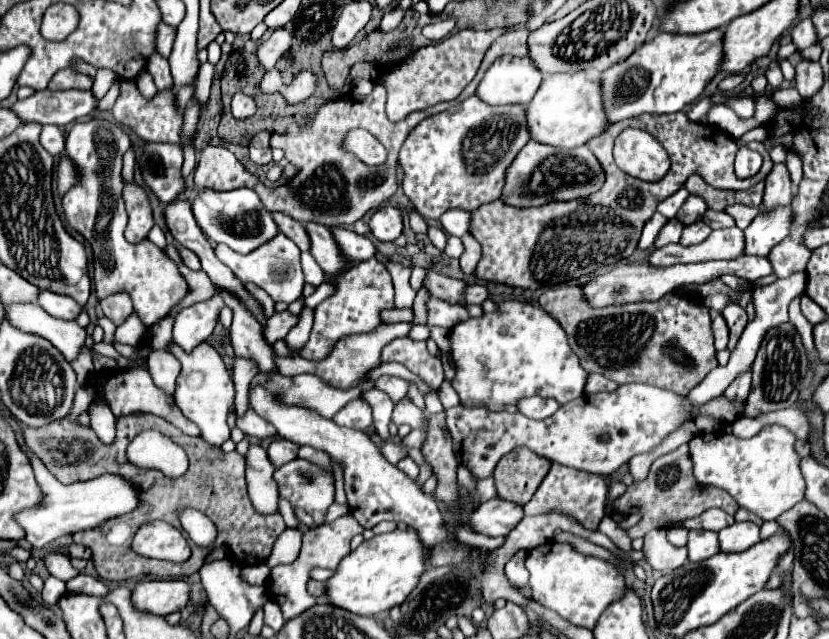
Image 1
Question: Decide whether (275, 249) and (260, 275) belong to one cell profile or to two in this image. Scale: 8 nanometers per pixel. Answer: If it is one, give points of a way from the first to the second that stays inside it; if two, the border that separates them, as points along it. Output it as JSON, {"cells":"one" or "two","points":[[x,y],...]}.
{"cells":"one","points":[[265,261]]}

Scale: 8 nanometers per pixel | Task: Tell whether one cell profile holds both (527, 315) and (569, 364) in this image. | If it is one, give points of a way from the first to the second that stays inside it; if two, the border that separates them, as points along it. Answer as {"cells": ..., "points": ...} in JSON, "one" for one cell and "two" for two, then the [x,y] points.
{"cells":"one","points":[[562,377]]}

